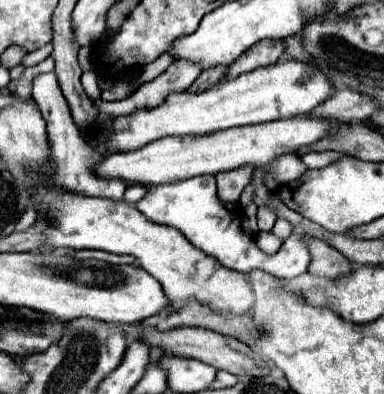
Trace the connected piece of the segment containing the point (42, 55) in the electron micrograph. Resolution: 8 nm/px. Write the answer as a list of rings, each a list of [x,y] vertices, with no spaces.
[[[49,42],[48,44],[46,44],[42,48],[40,48],[36,51],[33,51],[31,53],[28,53],[23,58],[22,65],[24,67],[35,66],[38,63],[45,60],[48,56],[50,56],[52,51],[53,51],[53,45],[52,45],[52,42]]]

